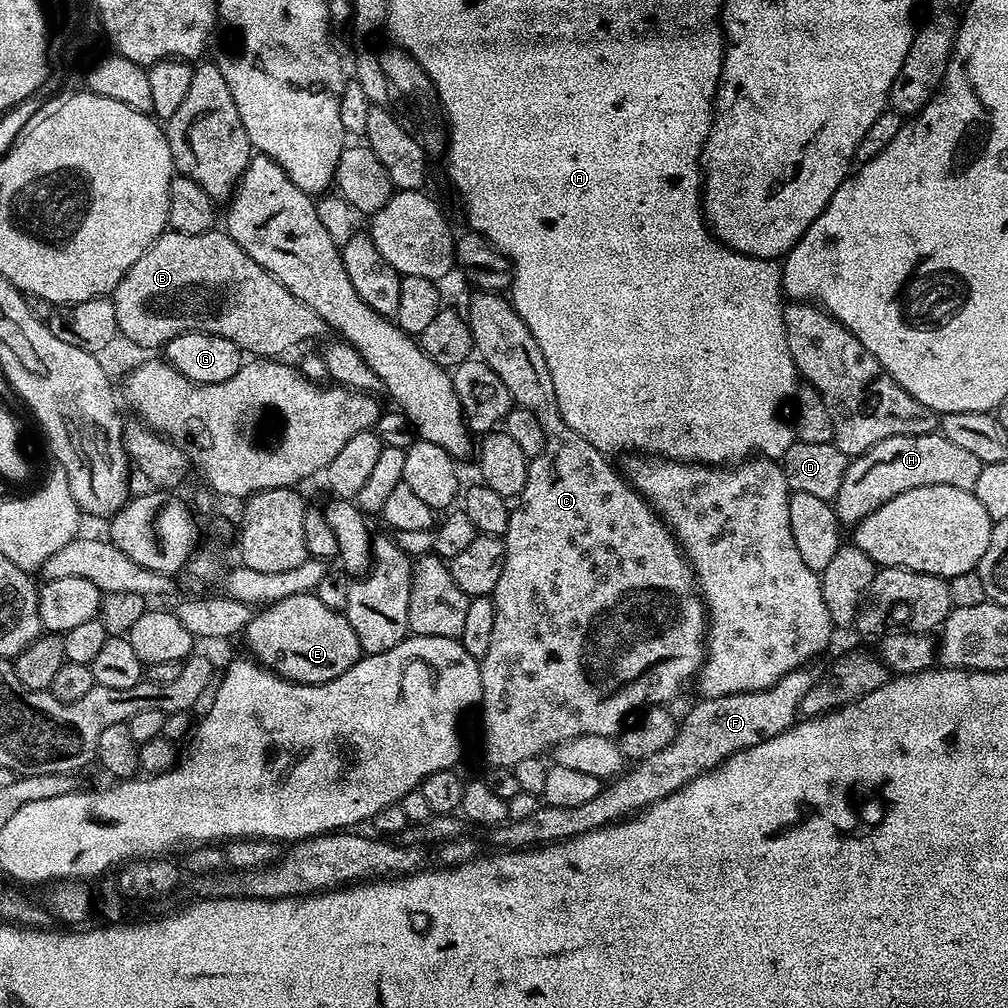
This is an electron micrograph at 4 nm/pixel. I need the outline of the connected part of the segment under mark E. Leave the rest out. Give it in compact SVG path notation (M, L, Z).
M310 592L294 594L294 598L282 598L282 602L261 607L244 627L243 640L252 651L249 652L251 659L295 684L330 682L350 670L362 655L358 634L354 634L354 626L350 626L347 615L322 606Z

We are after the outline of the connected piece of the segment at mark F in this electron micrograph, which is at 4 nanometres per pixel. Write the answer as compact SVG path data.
M807 667L796 668L766 690L699 699L699 703L691 708L685 720L677 727L676 736L669 746L664 746L649 758L637 761L631 767L632 770L630 768L621 773L594 798L574 807L541 805L525 818L514 818L503 824L493 825L489 829L491 840L498 848L529 848L558 842L619 821L655 801L664 800L682 785L716 768L734 753L750 746L758 746L758 742L774 738L797 723L802 698L814 683L814 676L808 671Z

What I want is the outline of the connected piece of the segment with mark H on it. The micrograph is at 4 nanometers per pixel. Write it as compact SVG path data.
M936 432L921 436L886 438L886 442L870 446L870 450L866 450L849 463L834 501L836 516L841 525L854 526L859 520L878 510L878 506L890 502L890 498L906 490L914 490L918 486L958 486L975 489L981 467L975 454L969 454L964 448L950 442L950 438Z

